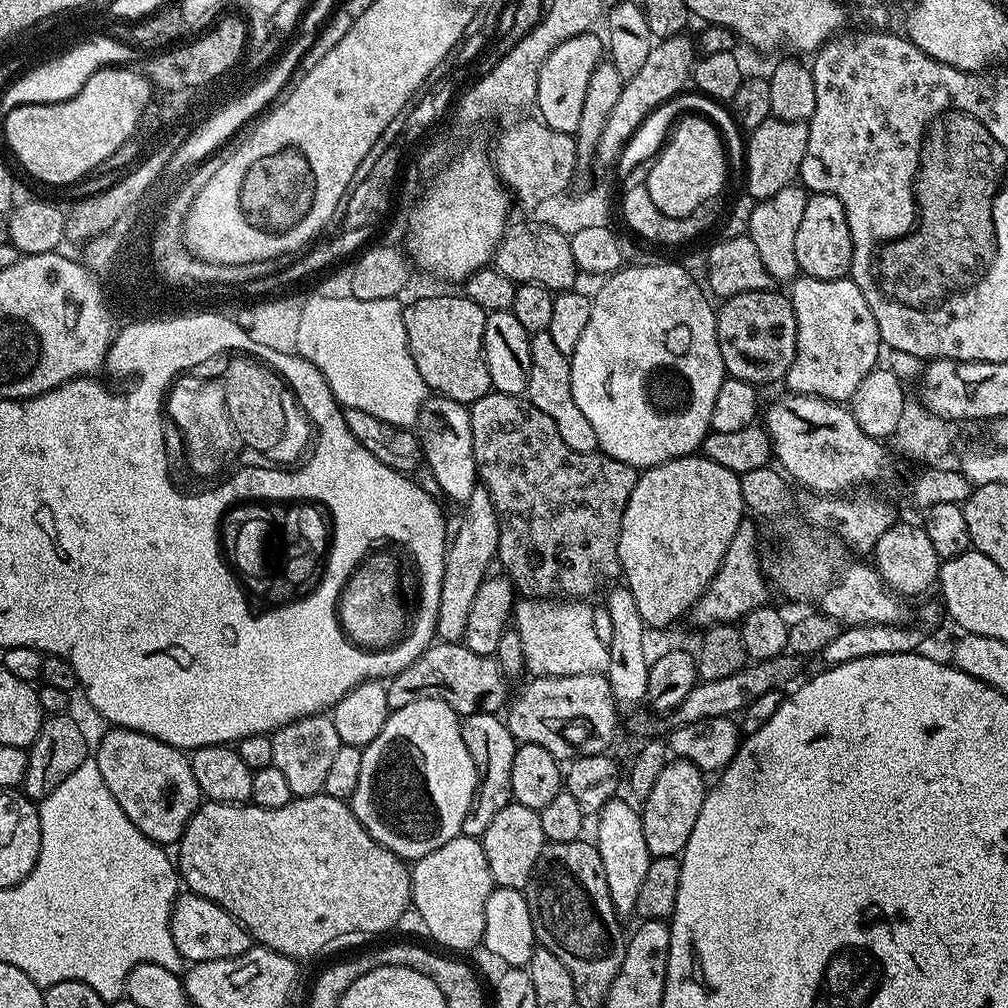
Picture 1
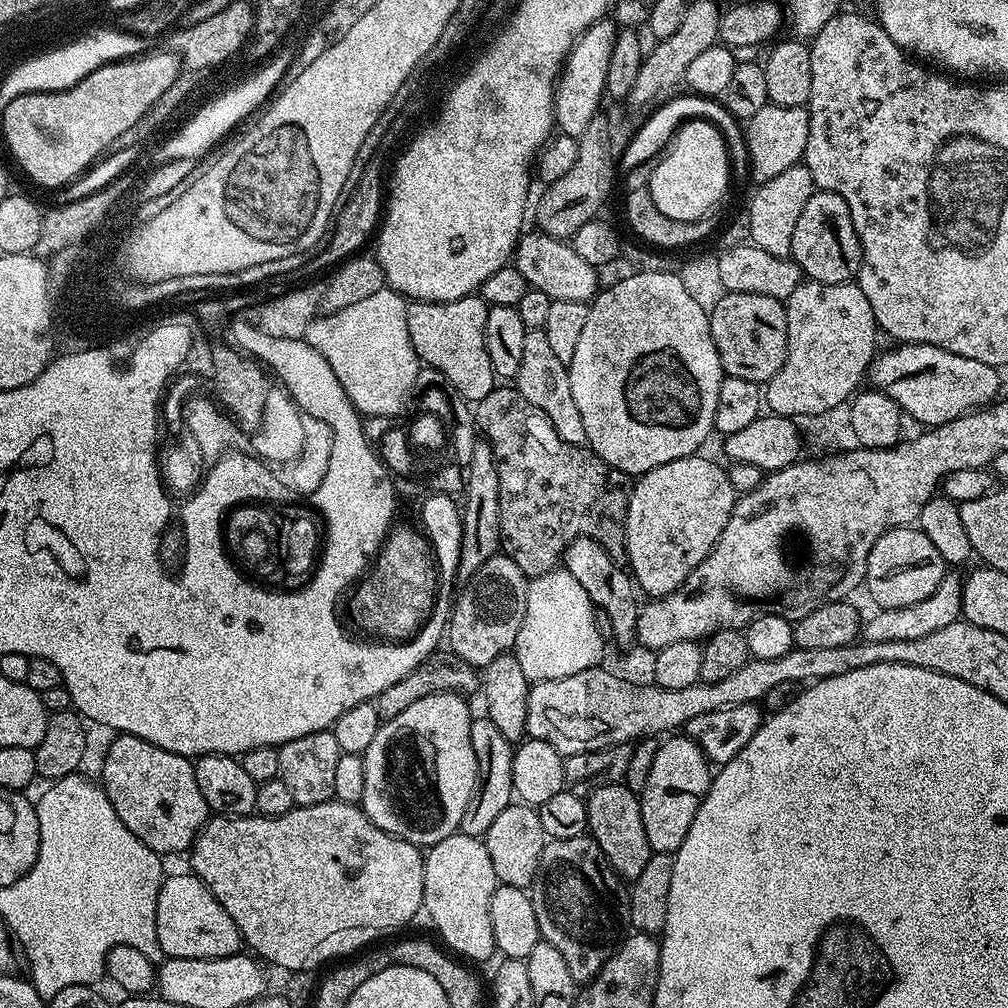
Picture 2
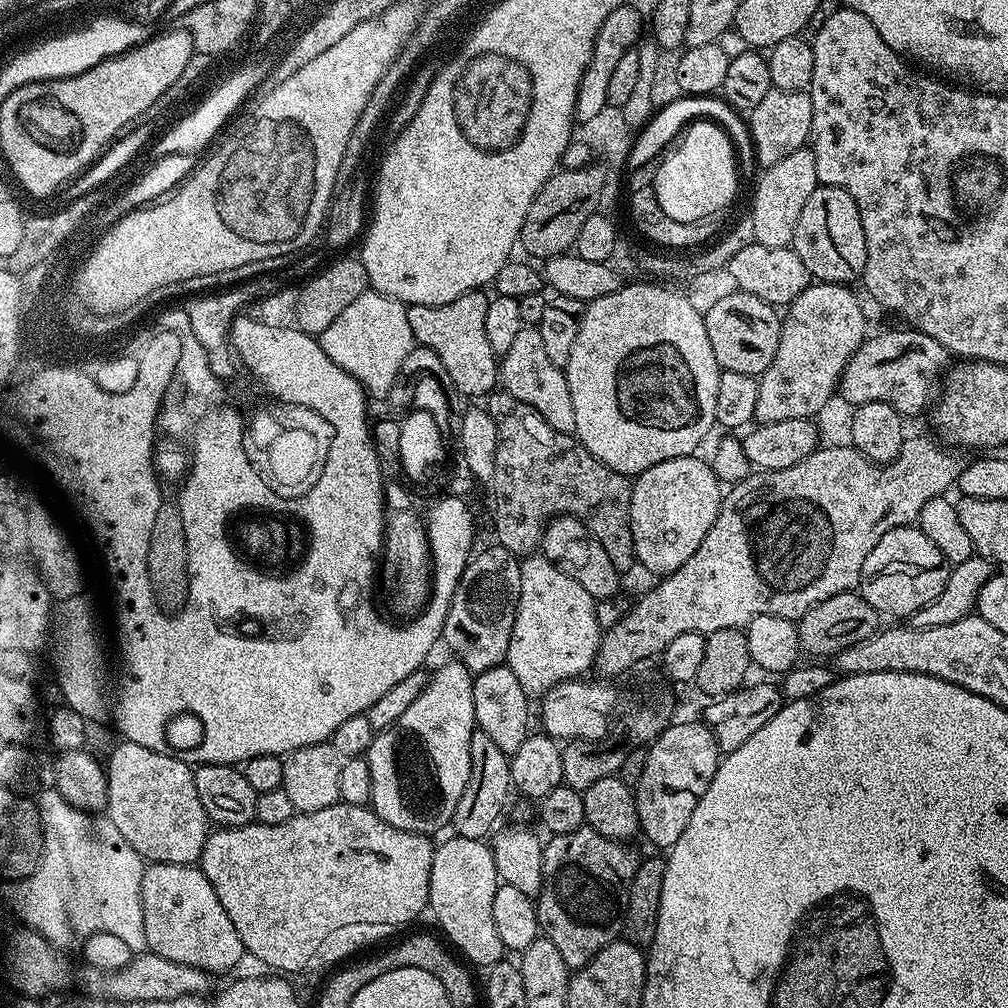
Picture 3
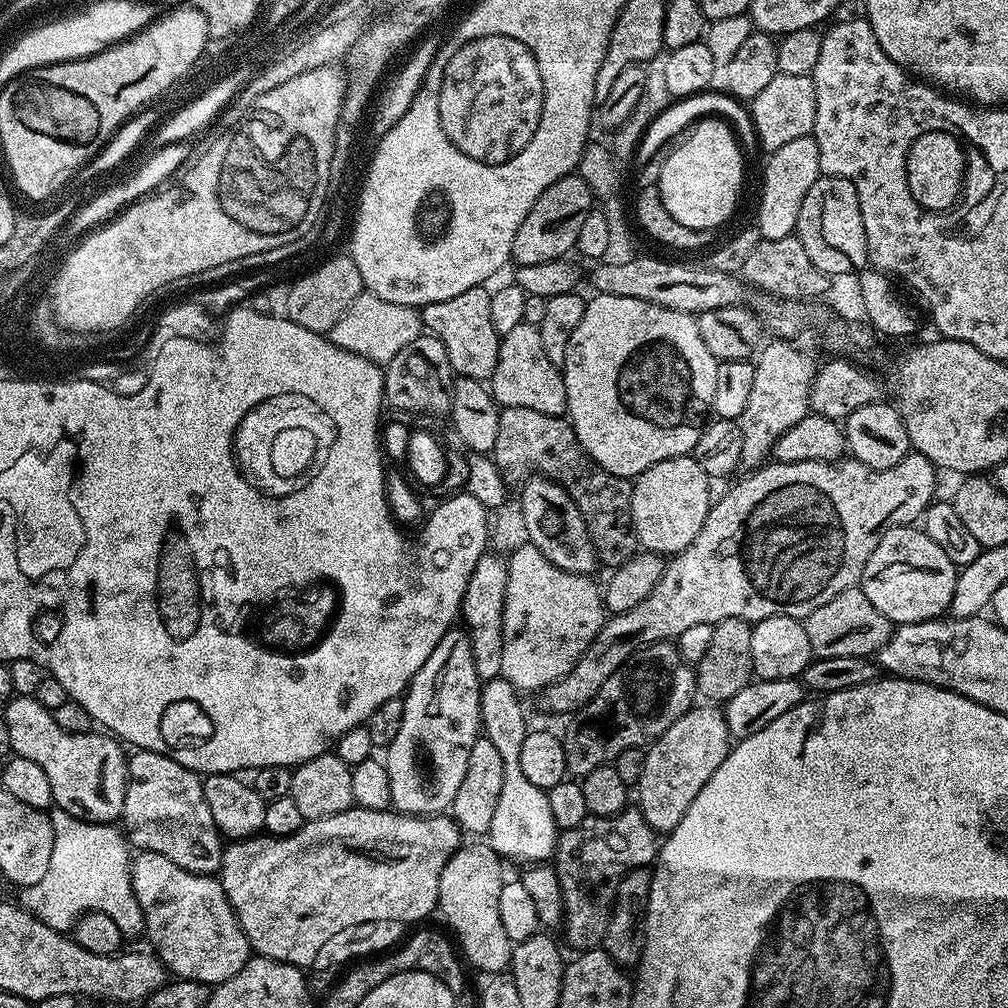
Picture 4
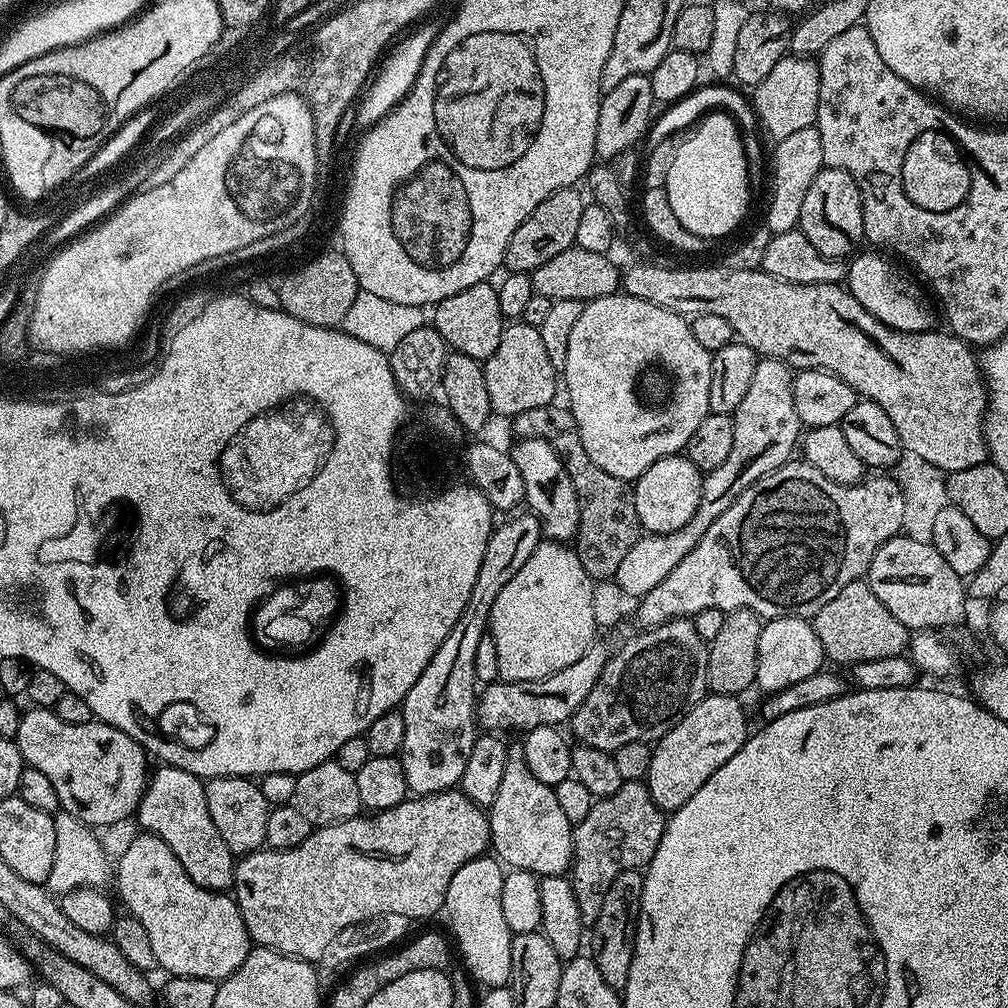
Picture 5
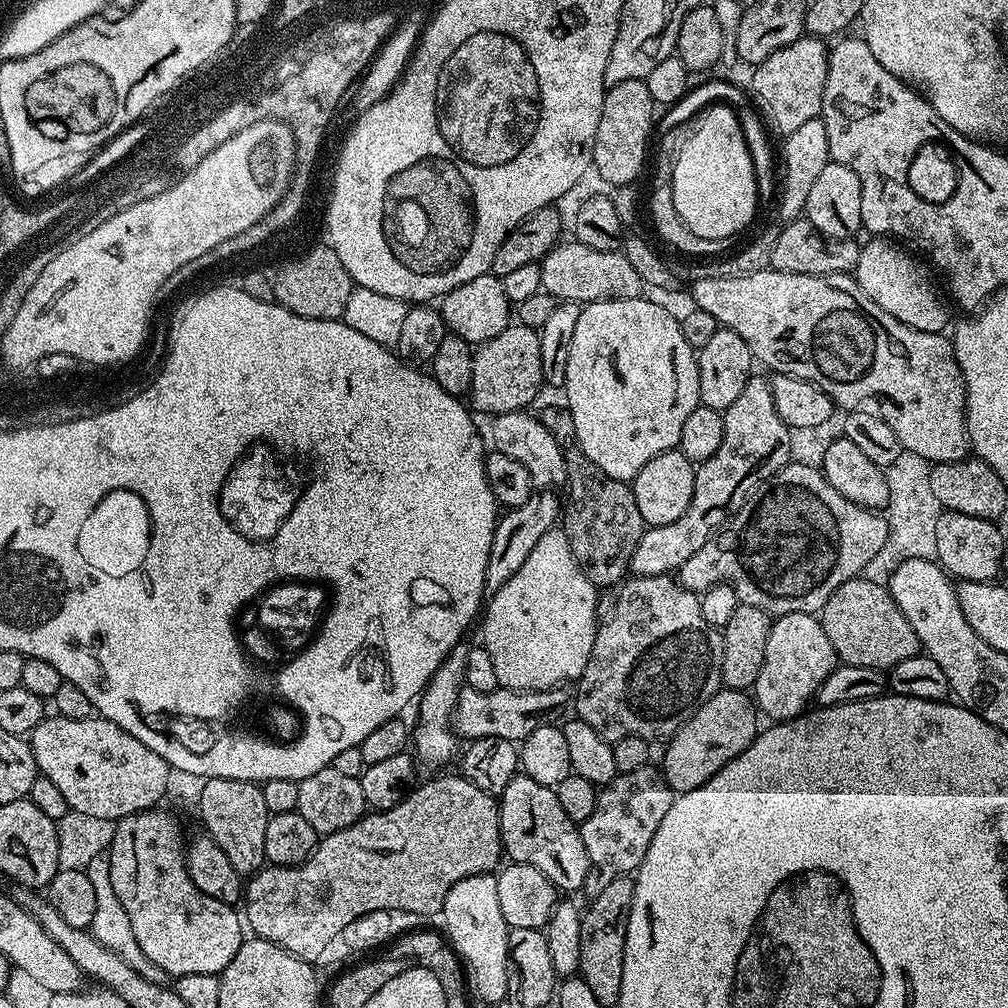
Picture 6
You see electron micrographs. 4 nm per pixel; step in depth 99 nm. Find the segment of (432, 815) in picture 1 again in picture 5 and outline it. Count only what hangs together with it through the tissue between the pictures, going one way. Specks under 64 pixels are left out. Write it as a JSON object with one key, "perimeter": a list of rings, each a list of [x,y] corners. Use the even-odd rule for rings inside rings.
{"perimeter":[[[513,515],[505,524],[497,523],[492,536],[486,542],[486,554],[482,554],[482,566],[478,566],[478,578],[474,578],[474,590],[470,590],[470,602],[466,610],[454,622],[454,630],[446,634],[446,642],[438,646],[434,658],[422,670],[418,682],[410,686],[402,711],[406,722],[406,738],[402,738],[399,758],[406,772],[409,793],[429,796],[435,792],[455,789],[466,770],[466,758],[478,735],[478,681],[474,674],[474,654],[478,642],[488,632],[490,610],[494,598],[522,570],[530,554],[539,546],[542,533],[537,516]]]}

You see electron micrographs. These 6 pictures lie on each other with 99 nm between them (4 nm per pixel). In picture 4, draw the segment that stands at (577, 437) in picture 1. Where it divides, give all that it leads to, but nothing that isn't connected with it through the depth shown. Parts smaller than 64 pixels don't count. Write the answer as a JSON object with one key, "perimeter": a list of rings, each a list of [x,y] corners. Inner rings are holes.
{"perimeter":[[[519,324],[503,336],[498,350],[498,366],[490,381],[490,391],[501,408],[522,406],[538,410],[542,414],[563,417],[568,411],[566,386],[563,371],[550,358],[542,347],[539,327],[535,324]]]}

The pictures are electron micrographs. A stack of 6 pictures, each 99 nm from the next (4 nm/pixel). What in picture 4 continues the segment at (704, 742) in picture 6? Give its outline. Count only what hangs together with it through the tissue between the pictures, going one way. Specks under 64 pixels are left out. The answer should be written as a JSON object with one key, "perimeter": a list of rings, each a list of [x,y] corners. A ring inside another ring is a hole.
{"perimeter":[[[716,706],[689,708],[674,726],[670,726],[657,740],[647,745],[642,766],[642,778],[638,785],[640,813],[650,822],[650,826],[658,834],[672,831],[678,822],[682,822],[682,814],[690,810],[690,802],[698,798],[698,790],[710,782],[714,770],[722,766],[730,751],[730,737],[723,711]]]}

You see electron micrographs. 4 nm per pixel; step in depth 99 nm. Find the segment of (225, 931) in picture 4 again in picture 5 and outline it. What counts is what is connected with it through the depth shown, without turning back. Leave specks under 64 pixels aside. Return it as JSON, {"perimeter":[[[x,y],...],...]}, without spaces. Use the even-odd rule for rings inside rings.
{"perimeter":[[[139,834],[140,836],[136,836],[133,838],[132,841],[129,842],[128,845],[124,848],[124,853],[120,856],[120,865],[115,865],[114,868],[114,884],[116,880],[116,892],[115,895],[118,897],[120,895],[120,900],[122,903],[125,904],[127,911],[130,913],[130,915],[136,919],[138,922],[142,922],[142,930],[146,930],[146,938],[150,938],[150,950],[154,950],[154,958],[156,959],[157,965],[162,969],[165,968],[165,973],[167,973],[168,976],[189,976],[190,978],[206,978],[207,980],[214,980],[214,981],[222,981],[225,980],[230,974],[234,974],[234,970],[238,970],[238,966],[242,966],[242,962],[246,962],[246,958],[248,957],[248,953],[250,951],[250,937],[248,934],[248,931],[246,930],[246,926],[244,925],[244,919],[242,918],[242,914],[240,913],[240,907],[236,904],[235,899],[231,895],[225,894],[223,892],[211,892],[210,890],[206,890],[202,886],[198,886],[195,884],[192,879],[188,877],[186,874],[186,870],[182,870],[182,862],[178,862],[178,858],[174,858],[174,850],[170,850],[170,846],[166,846],[166,842],[162,842],[162,838],[158,838],[157,836],[153,836],[151,834]]]}

